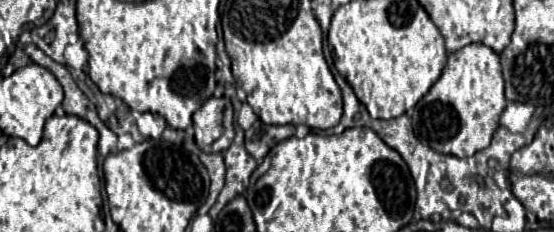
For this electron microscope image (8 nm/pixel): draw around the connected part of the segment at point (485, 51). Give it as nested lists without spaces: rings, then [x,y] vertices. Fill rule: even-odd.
[[[470,43],[450,53],[440,79],[414,107],[412,127],[416,137],[422,143],[426,141],[434,151],[456,157],[470,157],[488,147],[506,107],[504,86],[500,59],[490,47]]]

